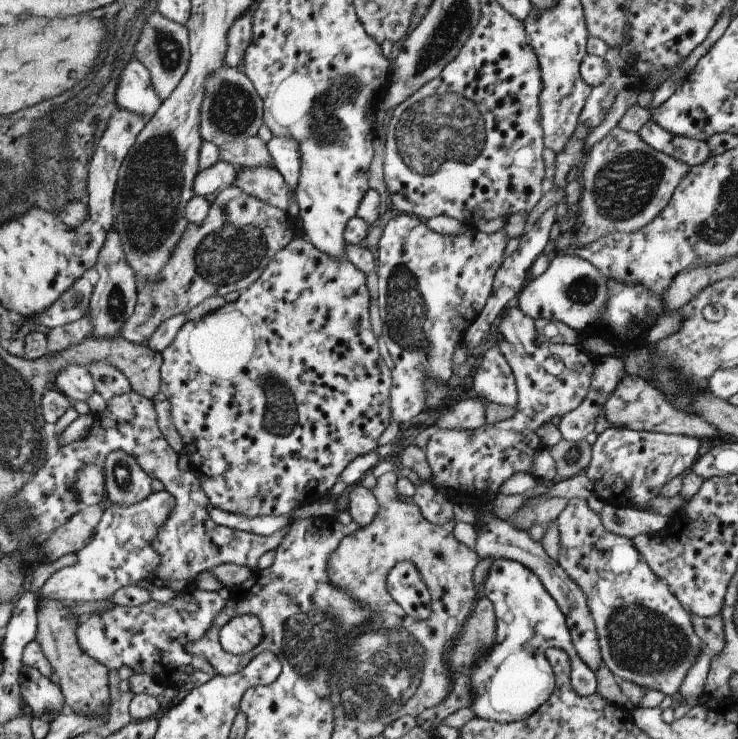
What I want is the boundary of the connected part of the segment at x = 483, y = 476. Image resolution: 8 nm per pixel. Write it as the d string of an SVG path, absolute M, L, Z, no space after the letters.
M511 308L501 318L501 322L497 326L497 337L498 339L495 341L497 344L497 348L499 348L499 352L501 352L501 356L505 358L507 364L509 364L509 368L511 369L517 390L517 398L515 403L515 414L508 419L498 421L492 424L483 424L483 426L479 426L479 428L475 428L473 430L457 430L455 428L451 428L447 430L447 428L437 428L433 433L430 434L427 444L425 445L425 456L427 460L427 464L431 470L431 480L433 480L433 488L439 489L443 494L445 494L449 500L454 503L467 503L471 505L476 510L481 509L481 506L485 506L488 504L490 498L493 498L494 494L499 490L499 486L503 484L504 480L507 480L509 476L513 476L513 474L517 474L517 472L525 472L531 475L531 464L533 464L533 458L535 454L535 450L539 448L541 442L539 438L537 438L537 428L539 426L543 426L543 424L547 424L553 416L563 416L563 414L567 414L567 412L571 412L573 408L575 408L578 404L581 404L581 400L585 398L585 394L587 394L590 378L592 372L594 370L595 364L591 361L591 354L583 349L582 344L576 345L567 345L567 344L553 344L547 342L546 340L541 340L540 336L537 334L534 326L534 319L525 316L518 308Z

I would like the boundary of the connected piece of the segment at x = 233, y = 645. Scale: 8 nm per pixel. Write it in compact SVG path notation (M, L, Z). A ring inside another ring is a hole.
M253 614L231 618L217 629L219 646L228 653L240 654L253 650L263 636L261 624Z

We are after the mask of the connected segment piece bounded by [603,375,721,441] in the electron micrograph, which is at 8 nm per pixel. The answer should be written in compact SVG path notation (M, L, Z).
M623 375L617 386L612 390L609 398L603 405L605 420L612 427L631 429L634 431L651 431L653 433L665 433L667 435L693 436L700 440L711 440L720 437L720 432L694 414L687 414L681 410L675 410L668 400L662 397L654 386L637 376Z

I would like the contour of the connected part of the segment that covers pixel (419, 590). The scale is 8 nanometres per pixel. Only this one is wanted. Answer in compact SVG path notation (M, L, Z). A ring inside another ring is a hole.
M409 560L393 565L385 579L385 590L407 617L425 620L431 614L431 596Z

